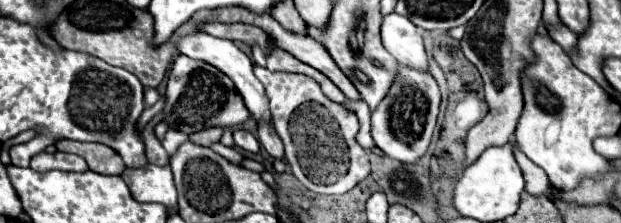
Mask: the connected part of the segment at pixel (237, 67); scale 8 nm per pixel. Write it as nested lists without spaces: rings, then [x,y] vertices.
[[[186,34],[184,38],[178,38],[176,40],[176,50],[188,58],[194,58],[194,60],[202,60],[202,62],[208,62],[212,66],[216,66],[220,72],[224,72],[228,78],[232,78],[236,90],[240,92],[240,96],[244,98],[244,104],[248,106],[248,110],[252,112],[254,120],[256,122],[272,122],[272,116],[270,116],[270,108],[268,108],[268,98],[264,94],[264,86],[260,84],[260,80],[254,76],[252,72],[252,62],[250,58],[232,42],[232,40],[224,40],[224,38],[214,38],[210,34]]]

